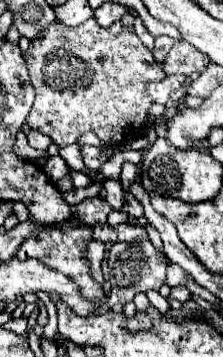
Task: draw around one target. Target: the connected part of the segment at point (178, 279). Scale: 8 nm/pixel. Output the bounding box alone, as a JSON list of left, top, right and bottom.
[168,264,194,288]

